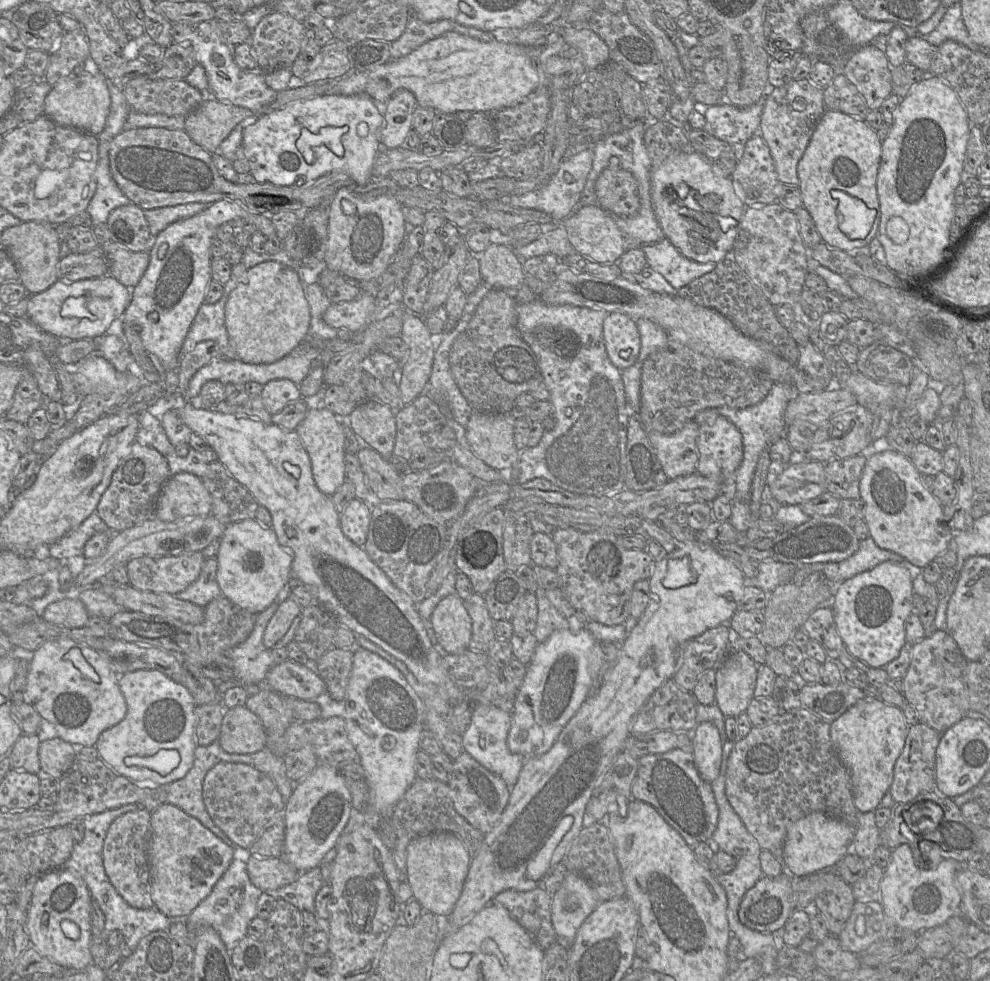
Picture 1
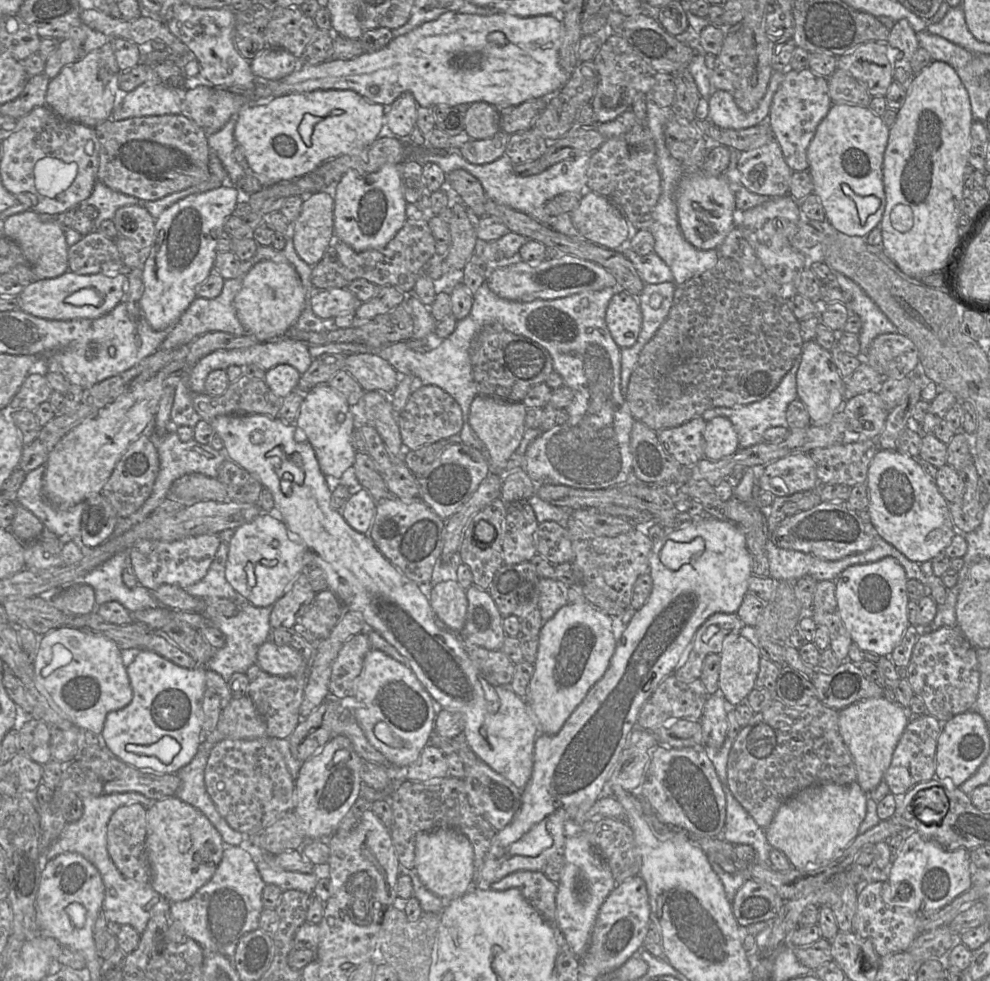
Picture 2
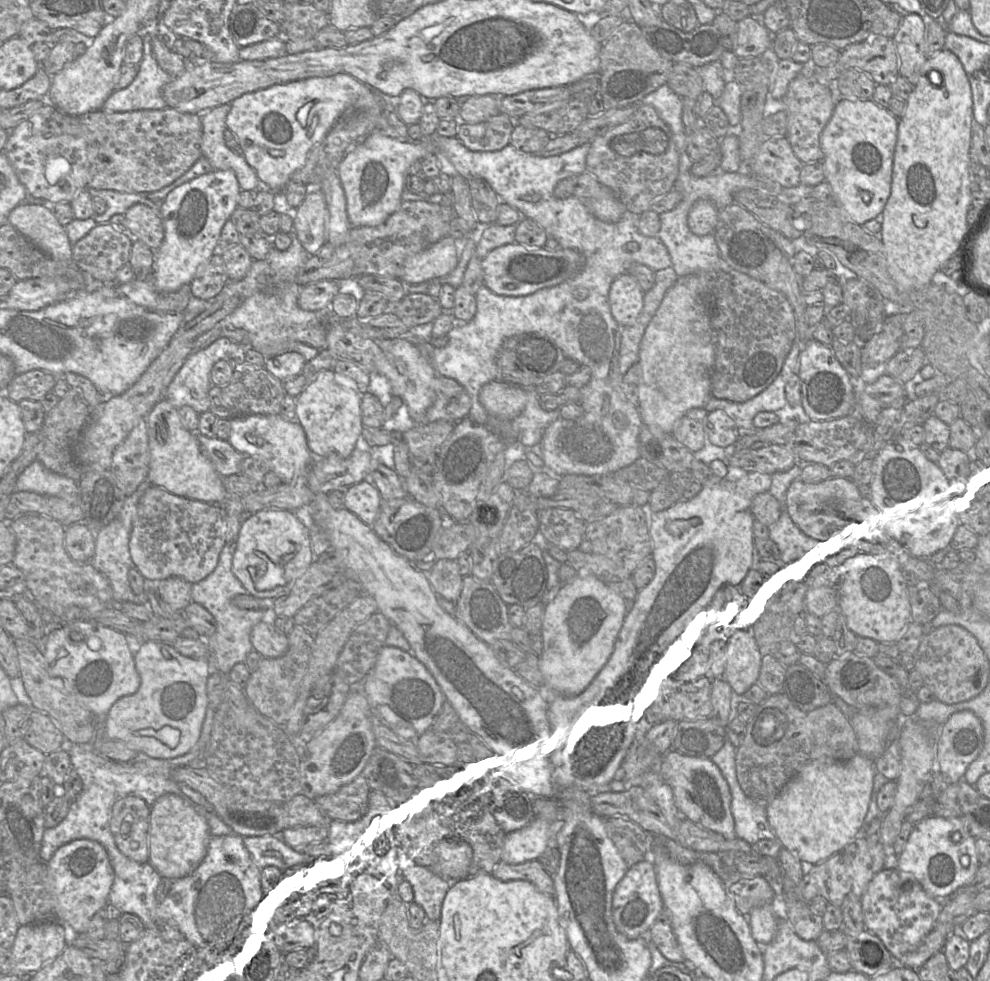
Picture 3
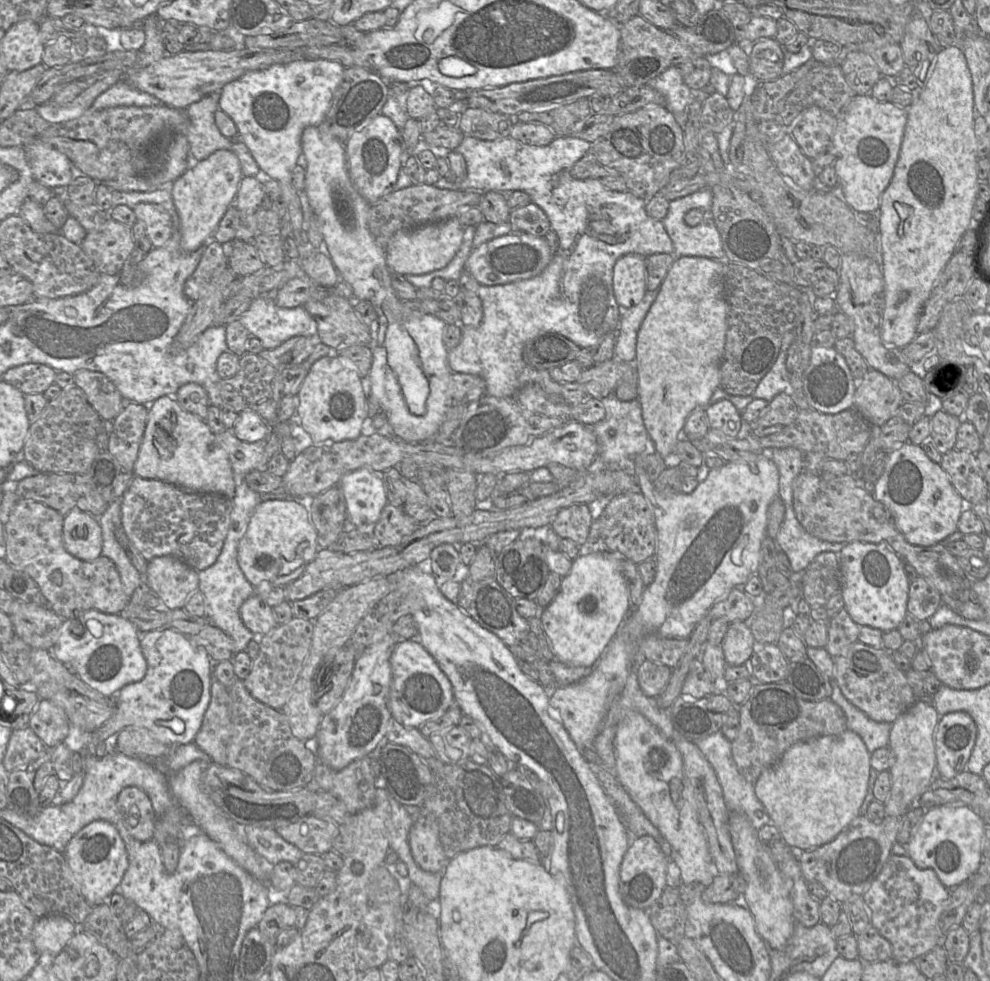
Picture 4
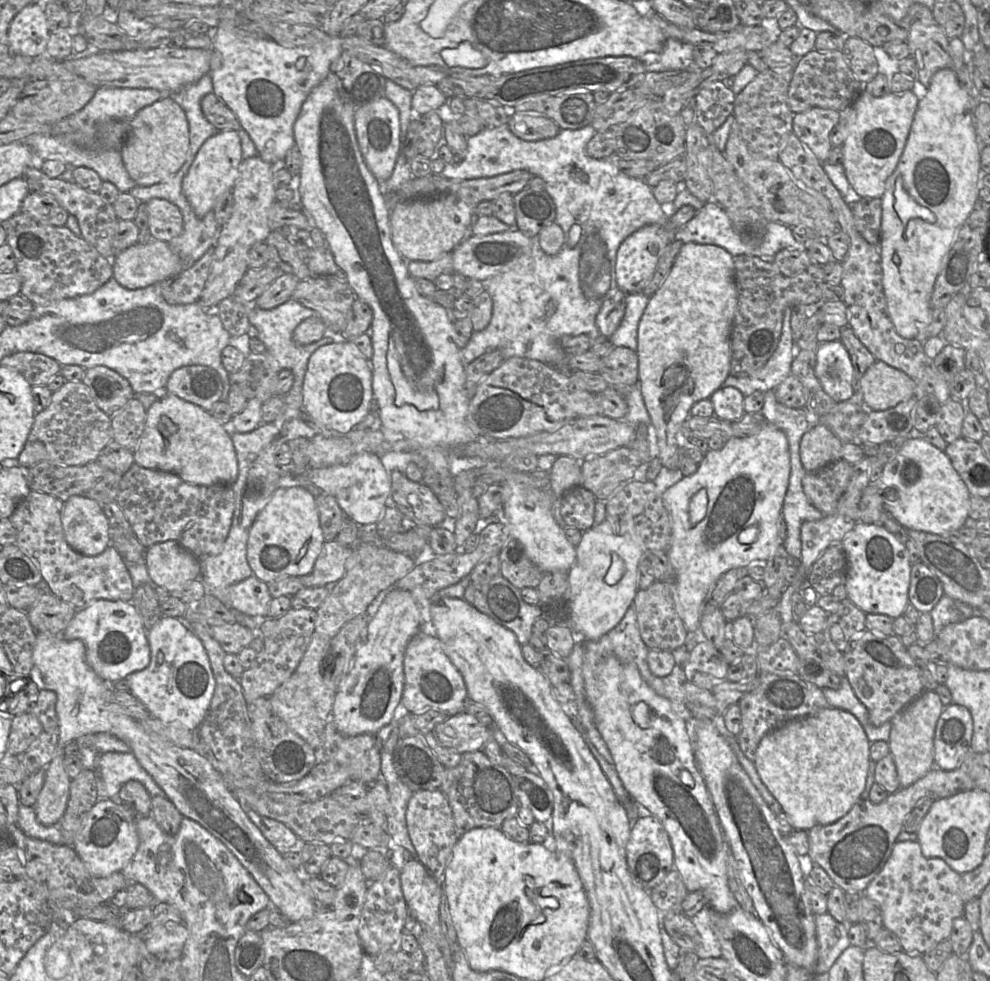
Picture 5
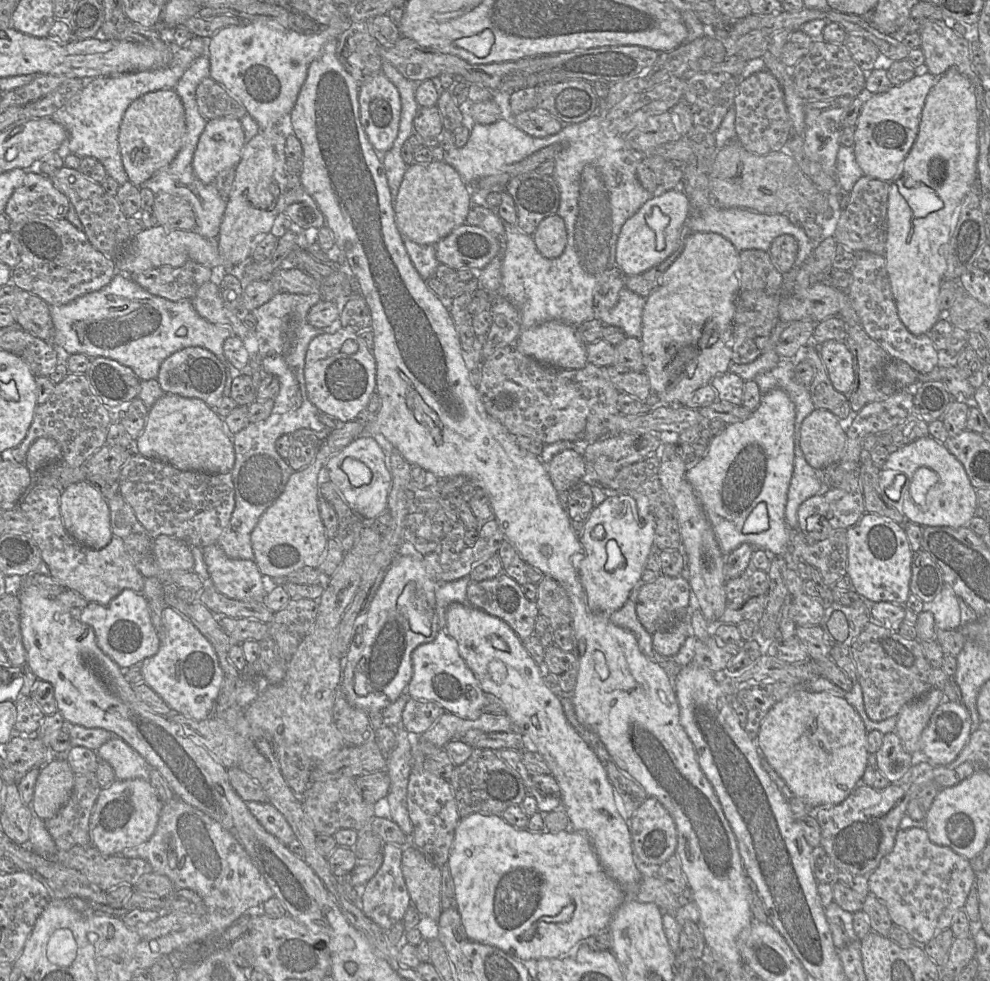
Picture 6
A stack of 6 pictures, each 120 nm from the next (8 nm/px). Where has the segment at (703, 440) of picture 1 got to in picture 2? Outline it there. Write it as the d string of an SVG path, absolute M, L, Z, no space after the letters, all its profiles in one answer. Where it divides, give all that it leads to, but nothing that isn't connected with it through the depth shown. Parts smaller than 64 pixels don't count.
M722 416L706 422L704 431L704 457L719 460L739 449L739 436L732 422Z

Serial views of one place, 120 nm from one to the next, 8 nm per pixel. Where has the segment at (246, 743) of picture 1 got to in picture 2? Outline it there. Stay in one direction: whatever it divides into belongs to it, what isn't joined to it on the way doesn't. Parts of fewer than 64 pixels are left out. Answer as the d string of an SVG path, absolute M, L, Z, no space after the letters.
M245 694L233 697L229 704L221 711L216 728L207 735L203 735L203 742L215 745L223 739L255 739L267 735L266 723L254 705L251 698Z

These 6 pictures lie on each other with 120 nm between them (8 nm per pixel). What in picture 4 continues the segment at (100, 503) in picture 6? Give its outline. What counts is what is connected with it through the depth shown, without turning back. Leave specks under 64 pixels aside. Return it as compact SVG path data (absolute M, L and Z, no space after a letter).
M73 508L64 516L62 539L65 549L83 561L101 556L102 531L96 517L79 508Z

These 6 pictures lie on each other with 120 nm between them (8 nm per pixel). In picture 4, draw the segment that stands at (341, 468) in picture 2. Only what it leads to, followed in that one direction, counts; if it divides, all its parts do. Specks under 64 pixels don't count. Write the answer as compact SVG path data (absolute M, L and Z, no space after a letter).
M327 355L309 369L296 396L294 416L313 444L356 439L367 425L366 383L354 363L341 355Z

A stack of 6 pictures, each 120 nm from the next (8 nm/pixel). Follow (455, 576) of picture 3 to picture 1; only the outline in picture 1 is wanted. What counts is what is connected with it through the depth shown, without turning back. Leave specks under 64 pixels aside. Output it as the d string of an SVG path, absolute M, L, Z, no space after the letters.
M456 593L442 598L429 620L443 654L457 654L469 648L472 622L464 601Z

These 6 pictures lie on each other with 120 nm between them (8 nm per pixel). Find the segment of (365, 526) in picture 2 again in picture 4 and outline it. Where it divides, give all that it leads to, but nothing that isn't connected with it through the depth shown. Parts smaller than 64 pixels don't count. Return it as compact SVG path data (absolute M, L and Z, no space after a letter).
M361 468L344 475L339 484L346 505L346 520L353 526L376 524L388 504L381 474Z

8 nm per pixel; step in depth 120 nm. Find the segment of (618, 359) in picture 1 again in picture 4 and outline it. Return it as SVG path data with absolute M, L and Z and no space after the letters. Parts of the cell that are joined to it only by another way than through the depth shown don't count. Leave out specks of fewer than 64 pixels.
M630 253L619 258L613 271L613 290L621 309L637 305L646 294L646 258Z

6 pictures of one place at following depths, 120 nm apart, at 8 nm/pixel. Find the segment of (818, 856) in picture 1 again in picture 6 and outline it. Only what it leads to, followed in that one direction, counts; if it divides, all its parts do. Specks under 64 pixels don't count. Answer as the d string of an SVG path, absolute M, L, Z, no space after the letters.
M800 690L768 711L756 745L792 794L815 808L842 802L862 782L868 764L867 733L860 715L843 697Z

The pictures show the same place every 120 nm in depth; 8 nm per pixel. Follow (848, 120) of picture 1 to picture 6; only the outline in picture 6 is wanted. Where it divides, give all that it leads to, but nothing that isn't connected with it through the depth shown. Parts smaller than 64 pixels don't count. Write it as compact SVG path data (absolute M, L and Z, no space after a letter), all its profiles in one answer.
M926 66L900 86L891 86L881 94L873 94L862 108L854 134L854 154L863 175L891 182L900 163L913 146L920 125L926 97L937 82L937 77Z

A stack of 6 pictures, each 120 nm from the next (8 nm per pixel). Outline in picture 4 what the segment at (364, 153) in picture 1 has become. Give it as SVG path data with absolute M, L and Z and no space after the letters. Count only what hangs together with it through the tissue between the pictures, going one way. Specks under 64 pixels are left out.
M303 57L287 64L274 64L261 70L248 71L240 78L225 84L220 90L219 108L235 123L238 136L250 150L258 167L279 183L281 197L296 238L300 238L303 211L300 193L291 182L291 173L302 153L302 131L307 126L318 126L326 119L334 92L342 81L344 68L337 61Z

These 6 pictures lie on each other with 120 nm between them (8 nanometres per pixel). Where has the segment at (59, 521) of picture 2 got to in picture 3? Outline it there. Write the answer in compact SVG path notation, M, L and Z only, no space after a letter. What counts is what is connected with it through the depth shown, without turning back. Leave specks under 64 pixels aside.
M35 460L17 477L15 491L71 497L78 492L78 483L71 478L50 471L38 460Z

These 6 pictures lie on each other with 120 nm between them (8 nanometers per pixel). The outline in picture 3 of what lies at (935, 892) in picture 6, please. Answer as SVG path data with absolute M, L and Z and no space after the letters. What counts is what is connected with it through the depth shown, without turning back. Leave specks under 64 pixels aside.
M883 868L868 883L860 898L865 929L875 934L899 960L914 950L931 930L943 905L930 896L913 874L897 868Z

